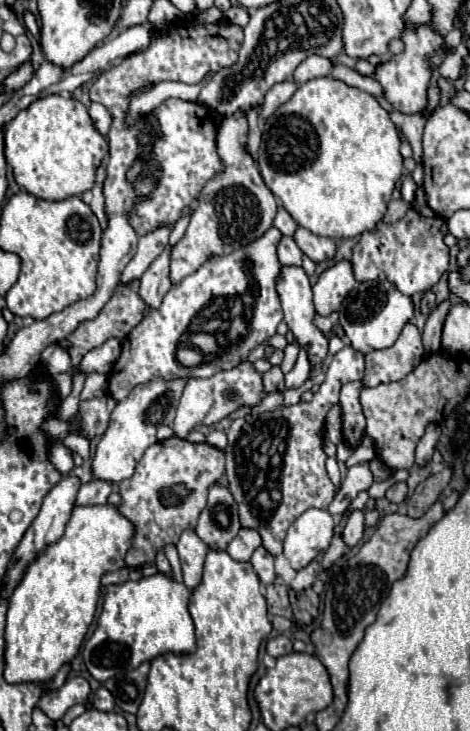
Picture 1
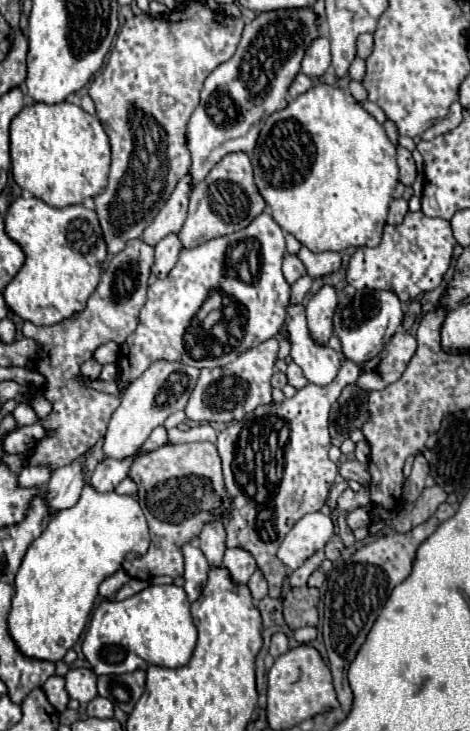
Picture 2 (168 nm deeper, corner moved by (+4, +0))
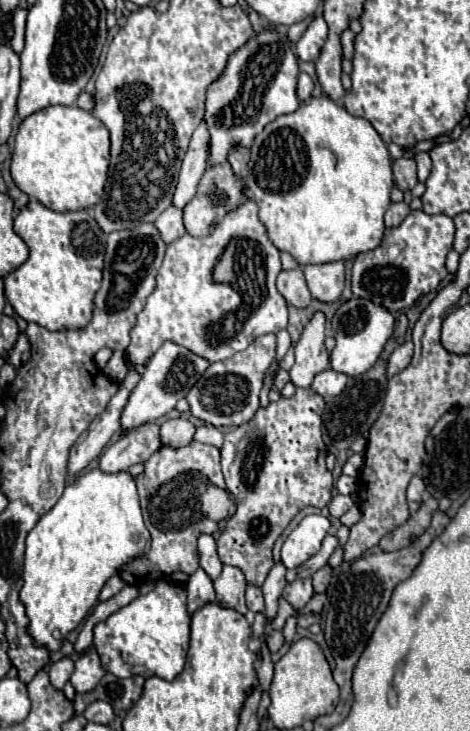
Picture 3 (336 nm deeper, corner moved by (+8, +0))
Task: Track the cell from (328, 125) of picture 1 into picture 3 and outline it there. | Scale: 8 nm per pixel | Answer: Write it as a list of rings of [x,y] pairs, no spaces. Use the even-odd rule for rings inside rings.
[[[329,96],[311,98],[293,114],[283,114],[269,122],[269,126],[257,134],[251,146],[245,182],[253,192],[253,200],[259,206],[259,218],[267,226],[271,242],[279,250],[291,252],[301,266],[347,260],[381,244],[385,230],[383,214],[391,204],[389,192],[393,188],[391,154],[377,130],[365,118],[351,116]]]

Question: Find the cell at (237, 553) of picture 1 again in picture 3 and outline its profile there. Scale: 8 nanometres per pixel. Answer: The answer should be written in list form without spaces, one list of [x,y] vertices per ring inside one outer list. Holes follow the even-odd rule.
[[[223,566],[221,576],[213,582],[215,592],[217,592],[217,600],[229,608],[235,608],[241,614],[247,614],[247,606],[245,606],[245,574],[241,574],[241,570],[237,570],[237,566]]]

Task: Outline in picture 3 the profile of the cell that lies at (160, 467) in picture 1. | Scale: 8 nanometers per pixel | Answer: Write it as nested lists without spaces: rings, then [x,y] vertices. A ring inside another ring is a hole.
[[[195,440],[189,446],[181,446],[181,448],[163,446],[145,462],[145,470],[137,476],[137,490],[141,498],[145,526],[151,532],[153,544],[145,556],[131,560],[119,570],[119,576],[127,584],[139,586],[141,582],[159,580],[177,570],[185,574],[193,574],[199,568],[197,546],[195,546],[197,536],[203,532],[207,534],[221,532],[219,522],[205,518],[199,510],[199,494],[209,484],[225,488],[221,466],[219,466],[219,450],[215,446],[201,444]]]

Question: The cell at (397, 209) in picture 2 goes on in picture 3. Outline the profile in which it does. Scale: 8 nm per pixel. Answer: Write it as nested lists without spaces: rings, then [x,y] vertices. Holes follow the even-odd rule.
[[[399,202],[399,204],[391,204],[385,212],[385,226],[399,226],[407,214],[409,214],[409,206],[405,202]]]

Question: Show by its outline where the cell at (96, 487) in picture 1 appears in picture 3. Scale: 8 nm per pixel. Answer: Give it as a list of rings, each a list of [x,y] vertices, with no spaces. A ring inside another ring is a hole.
[[[143,424],[131,434],[125,434],[117,442],[113,442],[99,456],[99,470],[105,470],[107,474],[119,474],[121,470],[127,470],[133,464],[149,460],[159,448],[159,424]]]

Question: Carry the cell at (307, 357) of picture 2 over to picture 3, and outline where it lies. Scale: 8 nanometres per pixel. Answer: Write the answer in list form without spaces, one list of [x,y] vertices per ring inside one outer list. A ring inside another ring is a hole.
[[[329,368],[329,370],[323,370],[321,374],[317,374],[317,378],[313,378],[311,390],[315,390],[321,396],[337,396],[345,388],[345,384],[347,384],[347,376],[337,374],[337,370]]]

